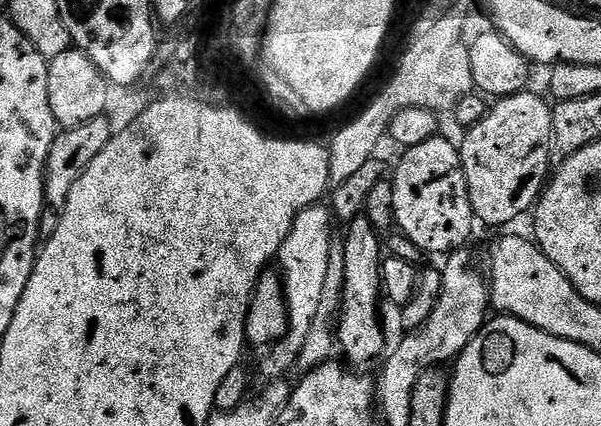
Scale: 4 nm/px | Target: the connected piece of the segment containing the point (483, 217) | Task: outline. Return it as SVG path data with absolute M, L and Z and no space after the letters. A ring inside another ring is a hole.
M523 92L507 98L499 98L489 107L483 122L469 127L460 141L460 153L464 176L468 180L468 192L472 200L475 219L486 226L506 226L517 220L521 214L529 215L544 193L544 187L552 174L550 154L554 145L552 132L551 103L538 94Z

